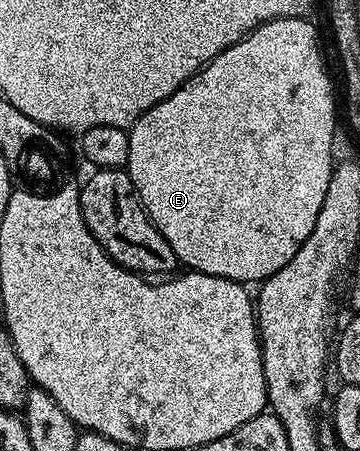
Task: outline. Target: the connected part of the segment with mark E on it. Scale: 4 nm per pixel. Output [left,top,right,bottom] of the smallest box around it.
[125,17,335,285]

